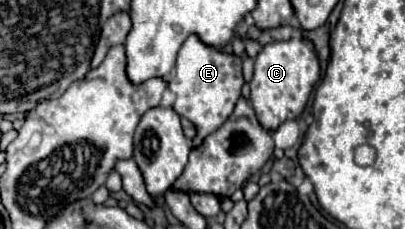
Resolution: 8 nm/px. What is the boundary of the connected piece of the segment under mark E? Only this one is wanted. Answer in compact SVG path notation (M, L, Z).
M191 35L183 43L183 47L179 49L175 75L171 77L169 89L177 95L173 109L181 117L187 117L197 129L197 135L193 137L193 147L199 147L203 143L203 137L211 135L219 125L227 121L237 99L241 97L241 87L243 75L241 59L237 55L227 55L225 51L207 47L195 35Z

